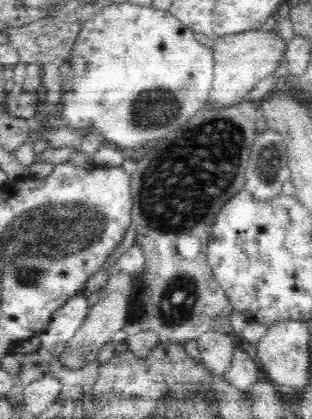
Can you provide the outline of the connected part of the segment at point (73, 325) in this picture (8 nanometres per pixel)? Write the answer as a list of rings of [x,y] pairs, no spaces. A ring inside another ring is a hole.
[[[82,292],[68,299],[54,312],[44,331],[38,333],[41,345],[48,349],[53,357],[58,357],[68,347],[70,338],[82,325],[88,312],[88,299]]]

